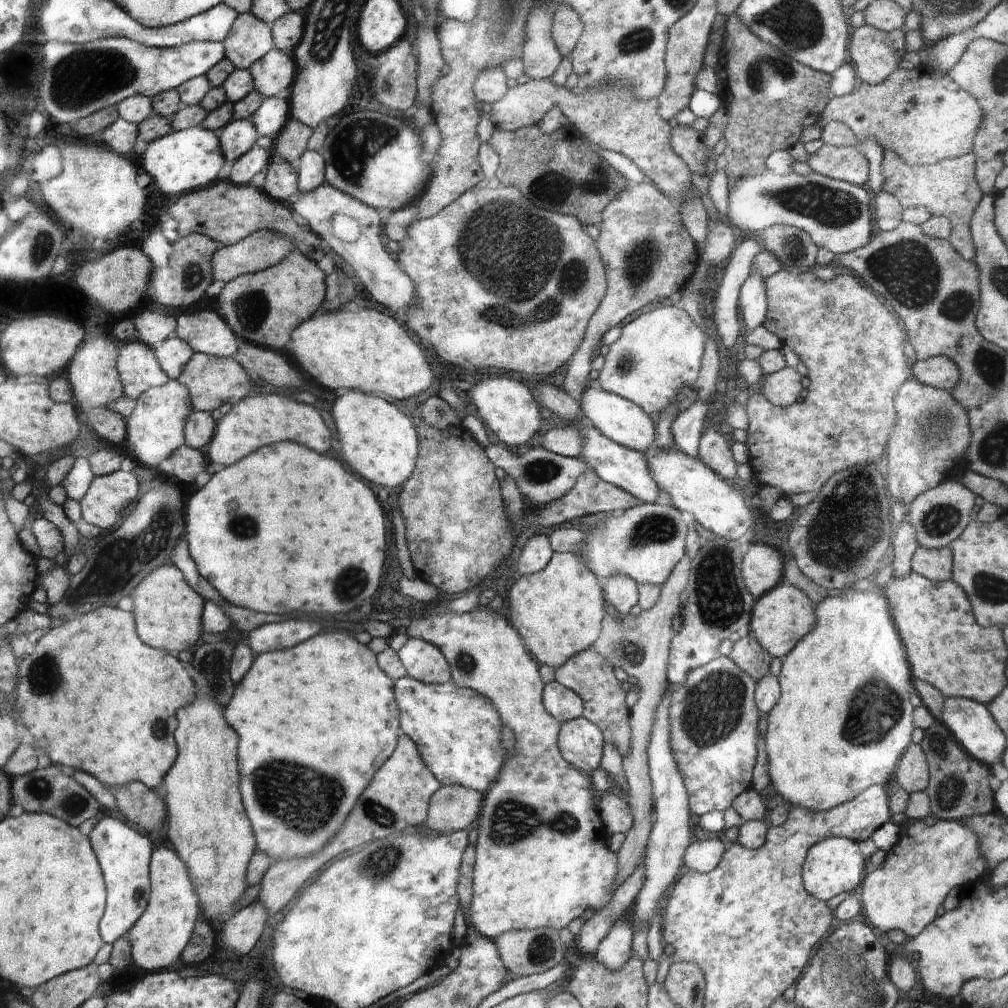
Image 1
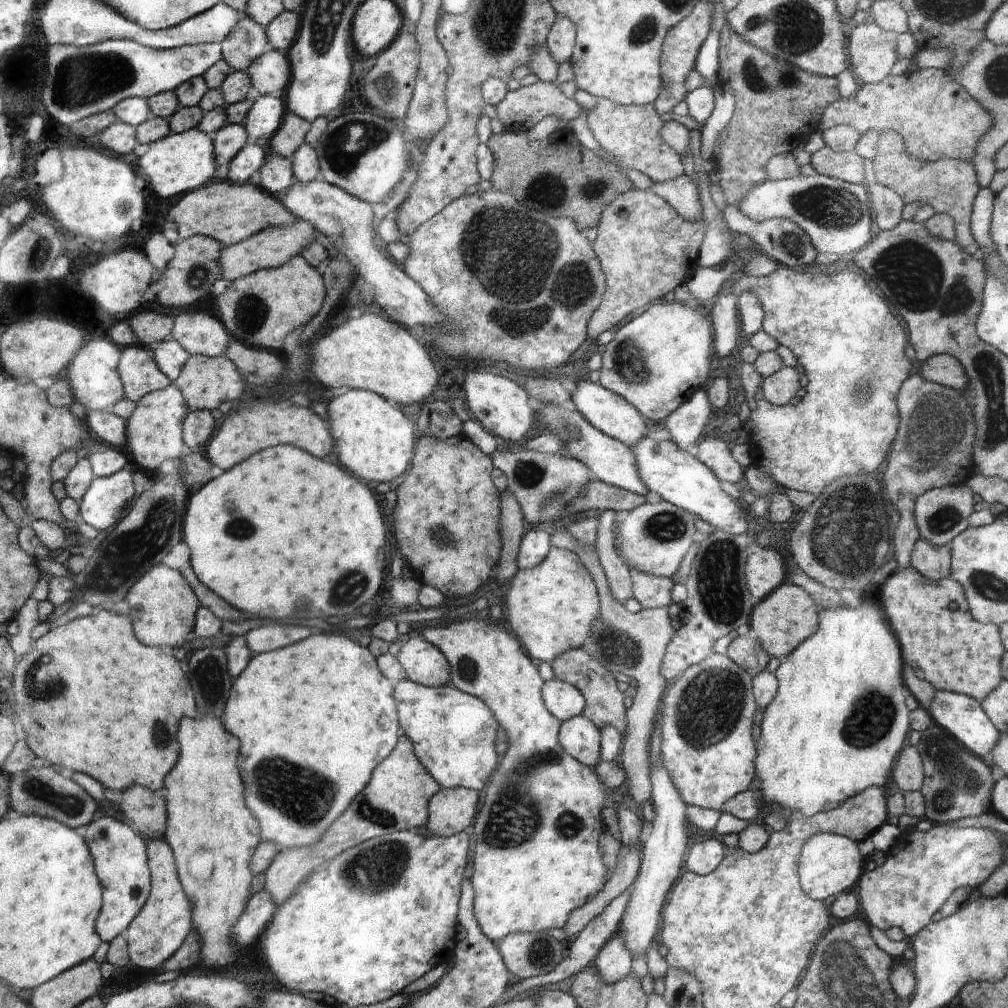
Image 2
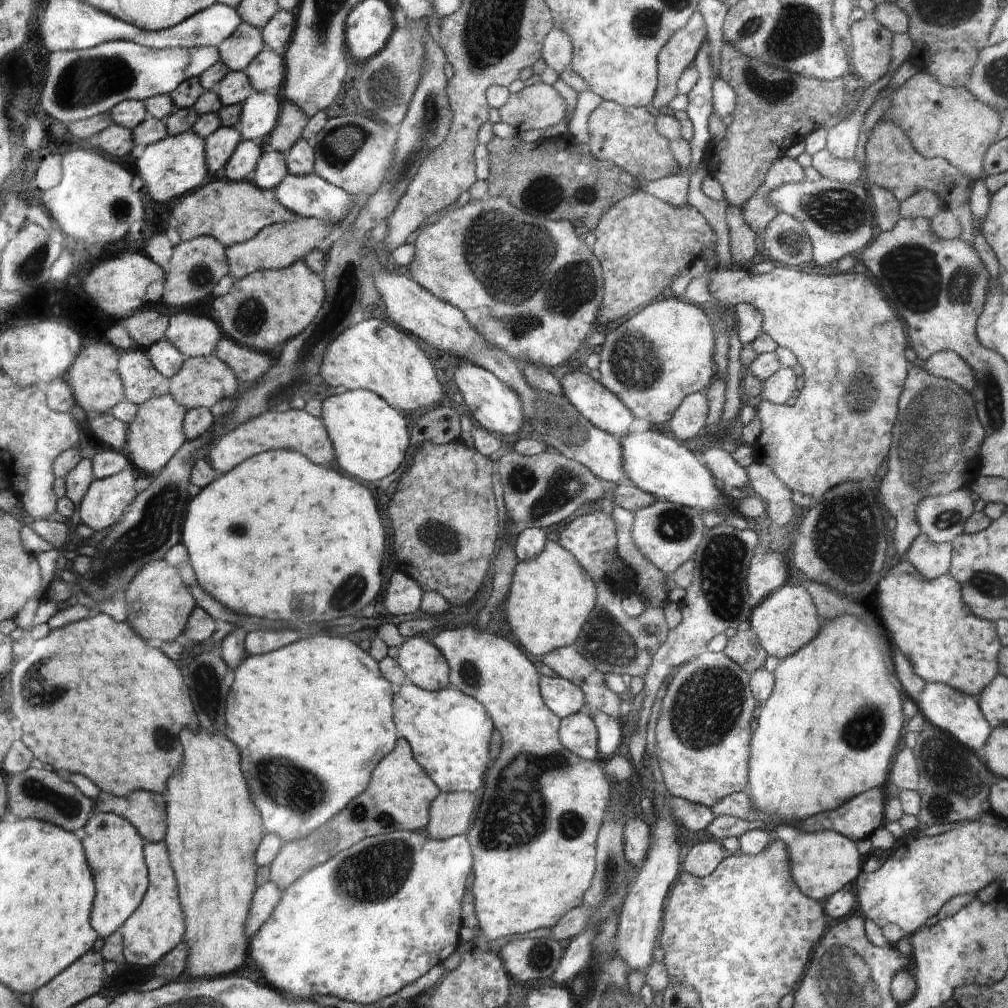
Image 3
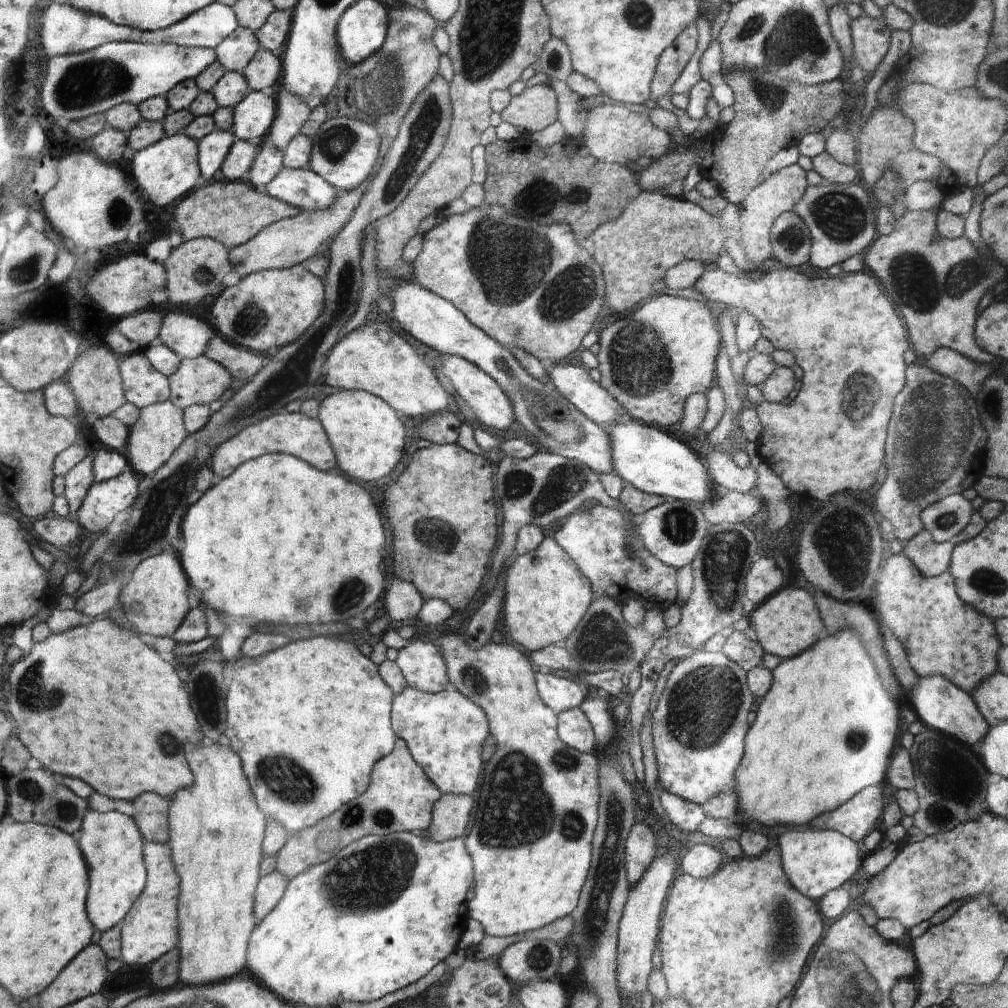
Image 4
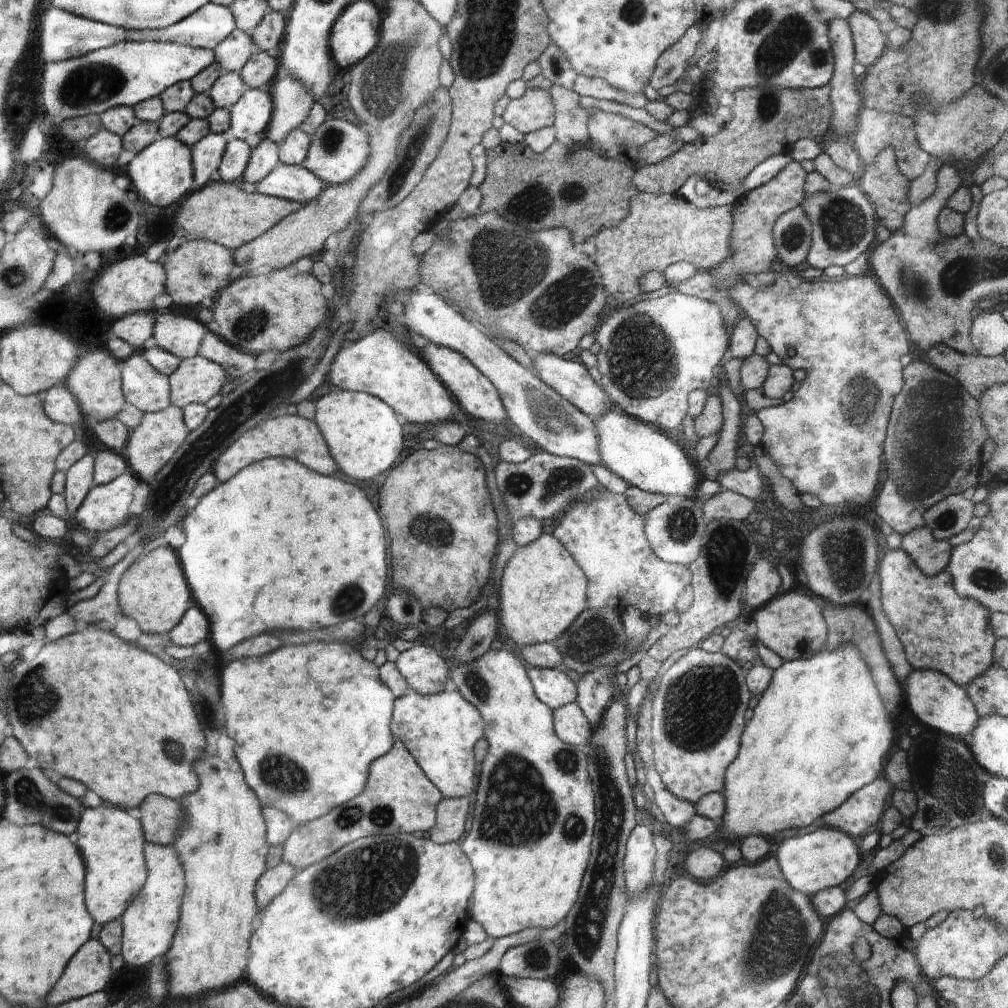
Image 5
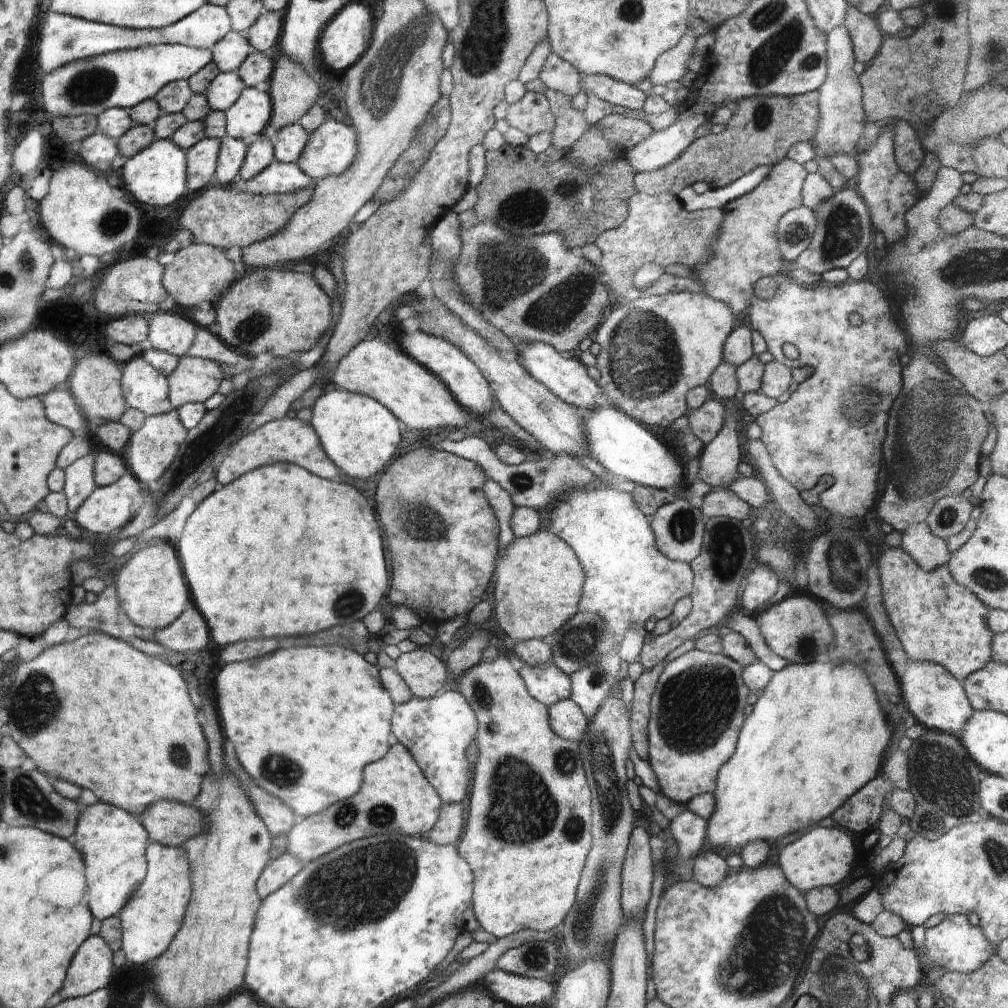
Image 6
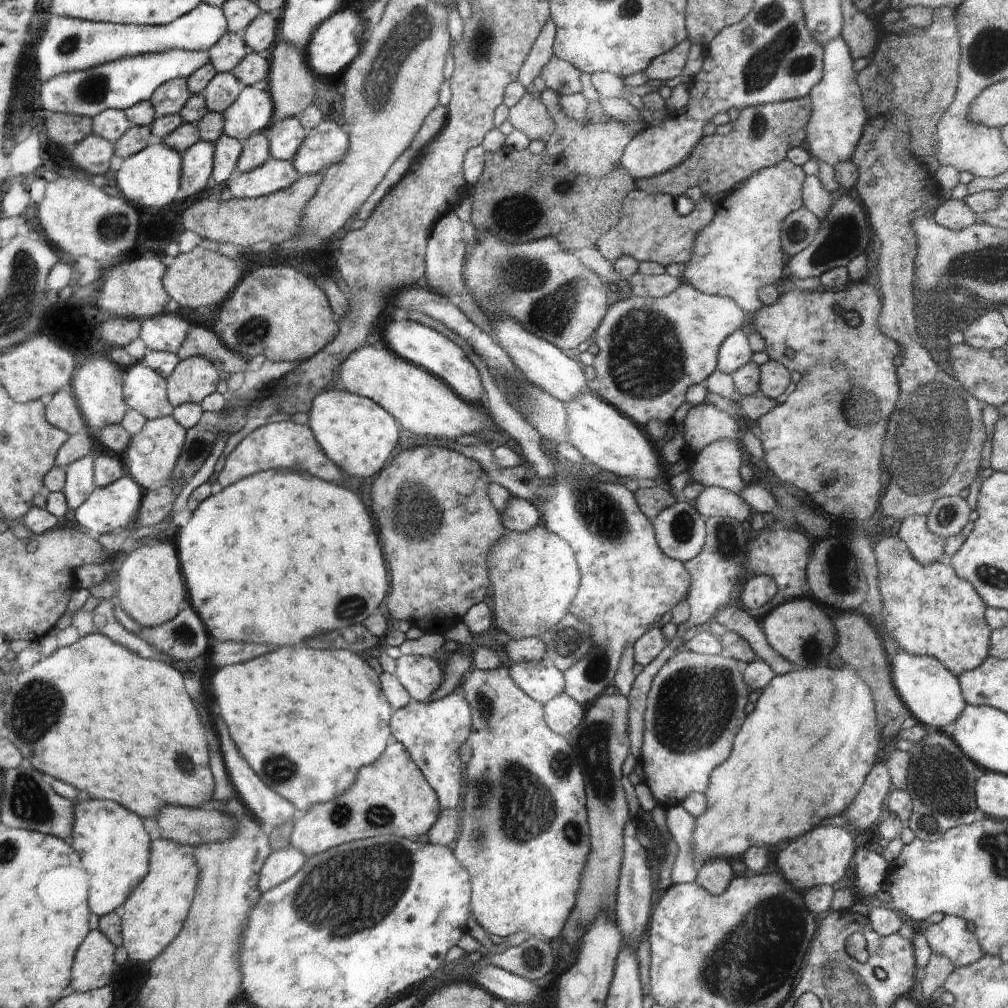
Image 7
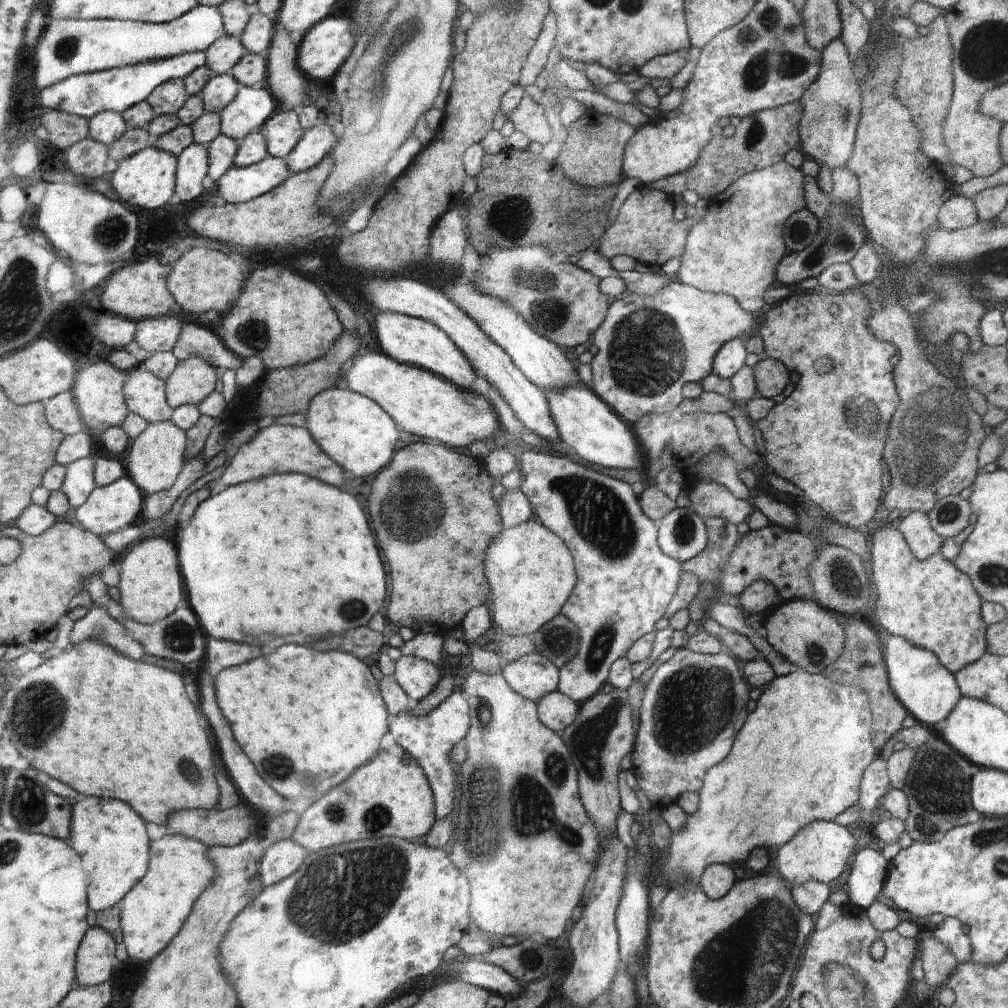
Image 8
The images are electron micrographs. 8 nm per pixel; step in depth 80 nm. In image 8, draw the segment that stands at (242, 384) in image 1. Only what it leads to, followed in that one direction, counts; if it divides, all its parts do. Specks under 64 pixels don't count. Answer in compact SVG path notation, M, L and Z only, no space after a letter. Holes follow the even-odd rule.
M200 357L179 361L178 368L166 380L167 403L173 410L182 404L200 404L216 384L216 370Z

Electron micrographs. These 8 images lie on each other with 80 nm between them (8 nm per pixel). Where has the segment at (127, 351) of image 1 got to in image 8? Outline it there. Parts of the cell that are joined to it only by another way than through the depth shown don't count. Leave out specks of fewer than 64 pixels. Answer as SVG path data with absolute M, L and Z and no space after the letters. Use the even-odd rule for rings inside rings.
M141 364L128 372L128 406L134 414L146 419L149 424L170 421L174 416L173 408L167 403L166 382L148 372Z

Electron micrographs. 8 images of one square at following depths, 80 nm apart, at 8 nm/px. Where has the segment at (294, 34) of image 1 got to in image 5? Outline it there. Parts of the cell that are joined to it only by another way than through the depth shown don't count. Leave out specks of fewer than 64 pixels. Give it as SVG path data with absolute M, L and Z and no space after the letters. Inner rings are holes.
M266 9L260 24L250 32L252 40L260 51L270 52L272 56L280 56L288 14L290 14L289 11Z

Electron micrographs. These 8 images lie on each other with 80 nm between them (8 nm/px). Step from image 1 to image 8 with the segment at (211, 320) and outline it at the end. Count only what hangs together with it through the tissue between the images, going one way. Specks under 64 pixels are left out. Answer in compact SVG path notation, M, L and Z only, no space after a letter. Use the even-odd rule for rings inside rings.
M178 316L151 318L137 321L136 344L146 352L172 351L179 340L183 324Z

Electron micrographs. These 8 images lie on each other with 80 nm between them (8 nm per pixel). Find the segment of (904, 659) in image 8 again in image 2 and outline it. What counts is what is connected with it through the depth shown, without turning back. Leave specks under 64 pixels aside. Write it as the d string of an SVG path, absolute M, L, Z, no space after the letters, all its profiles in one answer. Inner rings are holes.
M935 690L932 700L929 702L928 712L937 725L951 731L961 743L964 743L968 750L981 757L988 759L991 750L999 742L999 728L988 718L986 711L983 709L982 702L971 696L954 691Z

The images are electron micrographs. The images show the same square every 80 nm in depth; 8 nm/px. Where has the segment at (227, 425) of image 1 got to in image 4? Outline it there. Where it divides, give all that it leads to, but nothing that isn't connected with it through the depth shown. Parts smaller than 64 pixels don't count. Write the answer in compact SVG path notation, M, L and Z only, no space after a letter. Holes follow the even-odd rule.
M286 413L270 415L268 418L259 420L246 428L243 428L233 439L222 443L210 458L211 469L221 479L230 477L240 465L262 454L270 452L286 452L296 458L304 458L310 466L316 466L320 470L332 470L336 466L336 459L332 452L331 442L328 442L327 432L318 420L298 413Z

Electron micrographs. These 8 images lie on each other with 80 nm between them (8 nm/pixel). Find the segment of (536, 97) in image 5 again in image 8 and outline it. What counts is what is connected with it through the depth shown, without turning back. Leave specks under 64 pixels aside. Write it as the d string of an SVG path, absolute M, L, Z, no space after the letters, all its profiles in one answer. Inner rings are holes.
M524 95L509 118L516 131L525 134L532 143L544 146L553 137L553 130L545 117L545 110L531 96Z

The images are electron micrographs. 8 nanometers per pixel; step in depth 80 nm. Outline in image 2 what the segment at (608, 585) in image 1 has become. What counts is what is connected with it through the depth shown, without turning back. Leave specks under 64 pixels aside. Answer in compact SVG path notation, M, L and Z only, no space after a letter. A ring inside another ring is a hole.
M603 510L599 520L599 534L595 543L598 560L603 566L612 594L623 604L632 597L632 579L627 564L622 560L615 547L613 535L615 510Z

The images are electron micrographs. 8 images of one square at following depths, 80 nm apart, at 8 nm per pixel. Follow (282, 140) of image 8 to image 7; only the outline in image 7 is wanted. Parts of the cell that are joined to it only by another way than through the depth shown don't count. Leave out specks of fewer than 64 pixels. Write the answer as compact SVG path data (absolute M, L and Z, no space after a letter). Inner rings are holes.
M297 116L274 121L268 130L271 156L278 160L291 161L309 130L302 126Z

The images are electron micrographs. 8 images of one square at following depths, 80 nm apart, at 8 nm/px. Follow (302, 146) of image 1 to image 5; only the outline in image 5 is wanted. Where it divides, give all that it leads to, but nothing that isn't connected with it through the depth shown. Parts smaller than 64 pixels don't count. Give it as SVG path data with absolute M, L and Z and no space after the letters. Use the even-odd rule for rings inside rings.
M288 73L280 75L280 78L273 82L273 85L269 88L269 93L273 102L273 115L263 136L279 145L288 137L291 130L298 128L307 120L311 112L310 108L315 106L315 104L307 87Z

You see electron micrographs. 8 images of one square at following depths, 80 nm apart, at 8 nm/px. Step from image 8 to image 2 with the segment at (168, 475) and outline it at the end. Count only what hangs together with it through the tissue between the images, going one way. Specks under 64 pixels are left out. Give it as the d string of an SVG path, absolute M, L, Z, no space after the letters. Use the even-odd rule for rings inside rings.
M174 385L145 394L126 423L127 446L124 451L130 454L131 464L161 474L170 471L172 462L181 456L186 447L183 442L183 422L191 411L185 396Z

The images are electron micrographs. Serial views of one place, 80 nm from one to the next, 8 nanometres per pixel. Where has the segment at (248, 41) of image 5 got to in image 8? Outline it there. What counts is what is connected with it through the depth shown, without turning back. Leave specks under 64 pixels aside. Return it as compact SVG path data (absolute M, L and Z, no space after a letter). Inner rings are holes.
M224 33L205 50L206 64L214 75L230 74L246 52L239 37Z

